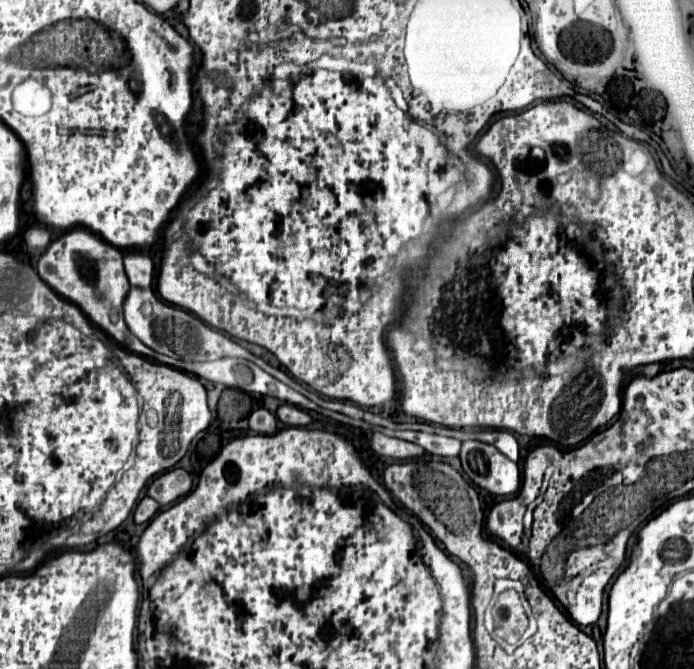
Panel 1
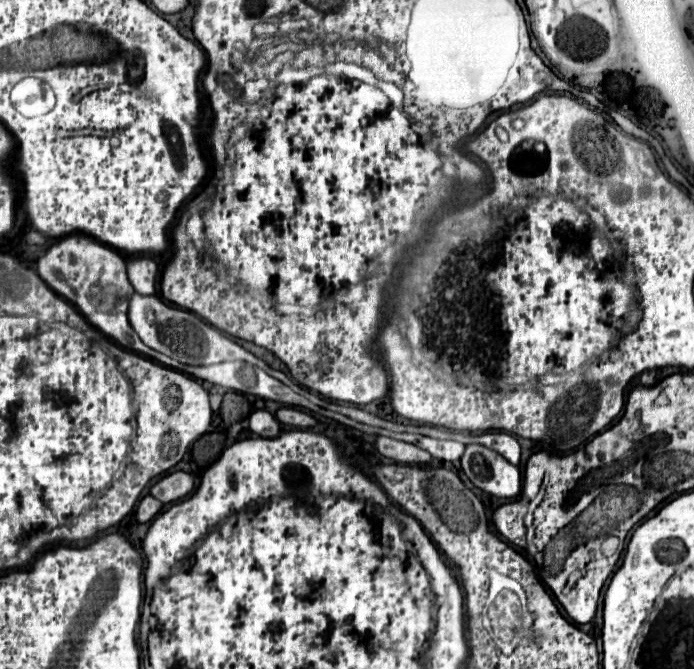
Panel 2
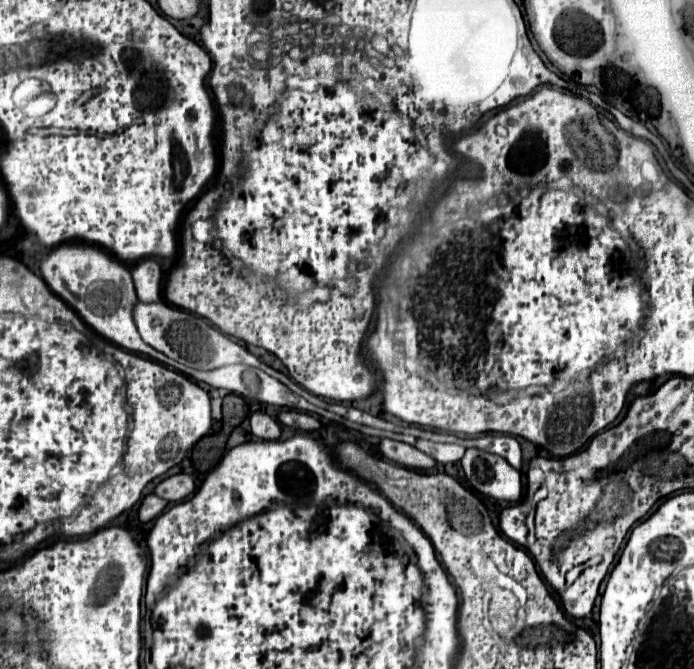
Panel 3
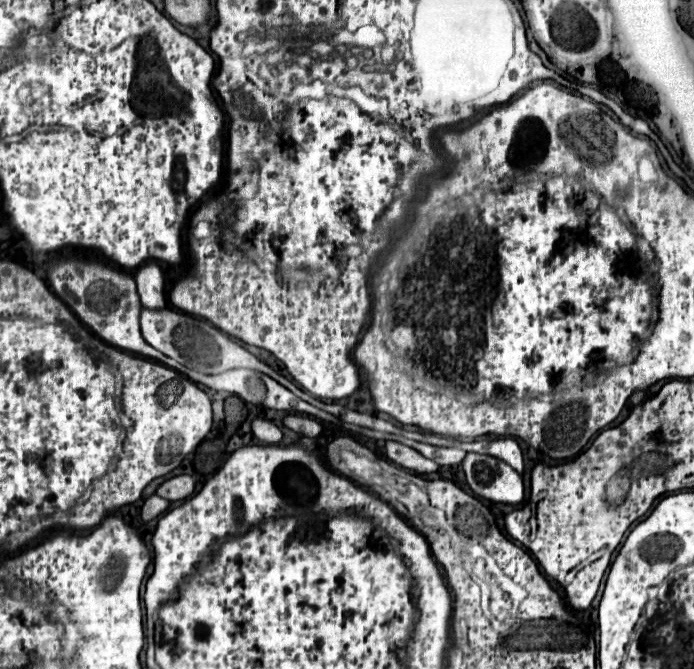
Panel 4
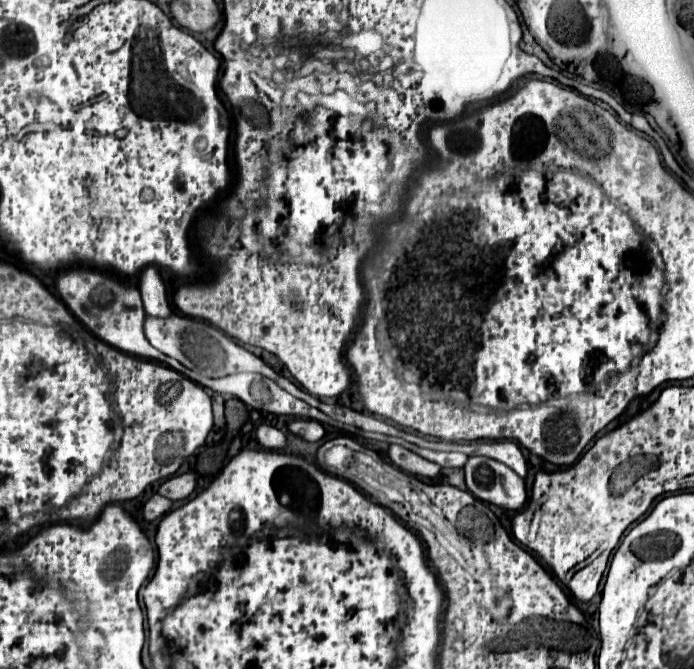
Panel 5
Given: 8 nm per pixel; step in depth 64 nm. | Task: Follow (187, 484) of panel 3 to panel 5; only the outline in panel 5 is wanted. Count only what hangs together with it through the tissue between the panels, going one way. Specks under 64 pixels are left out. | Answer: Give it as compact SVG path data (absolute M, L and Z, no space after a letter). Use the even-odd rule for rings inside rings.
M182 474L178 478L164 482L158 488L158 494L164 498L170 498L170 500L182 500L182 498L188 498L194 492L194 488L196 488L194 474Z

